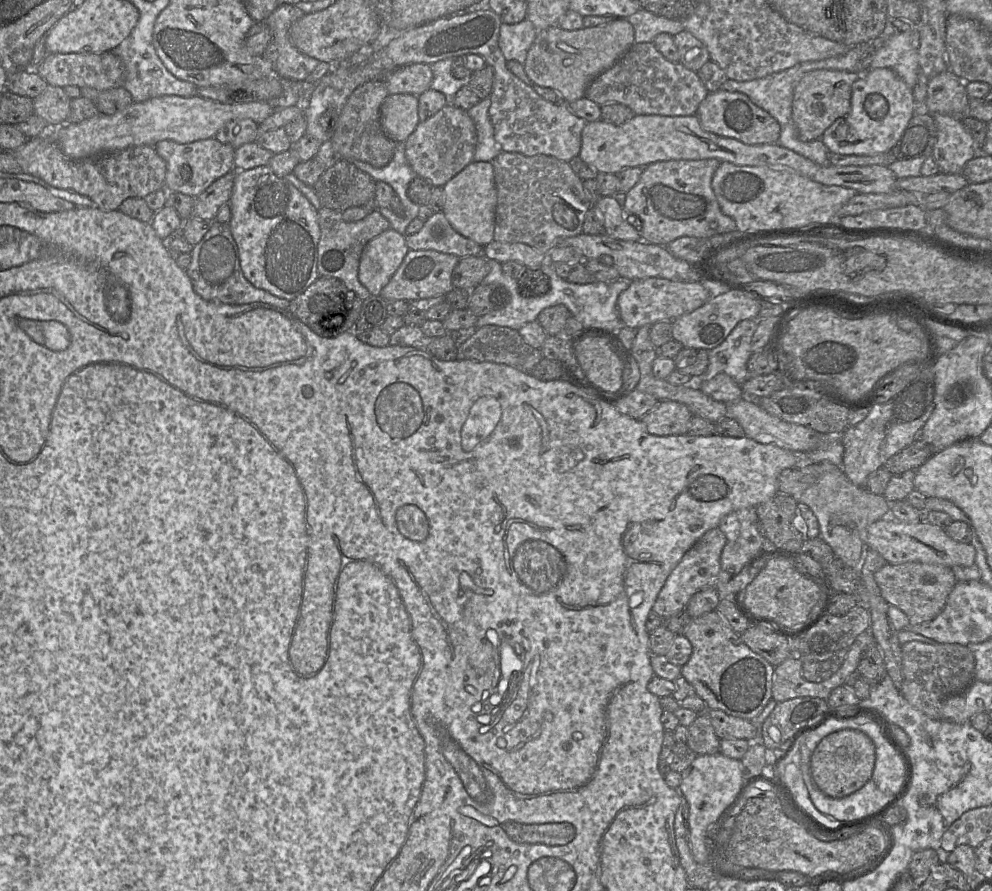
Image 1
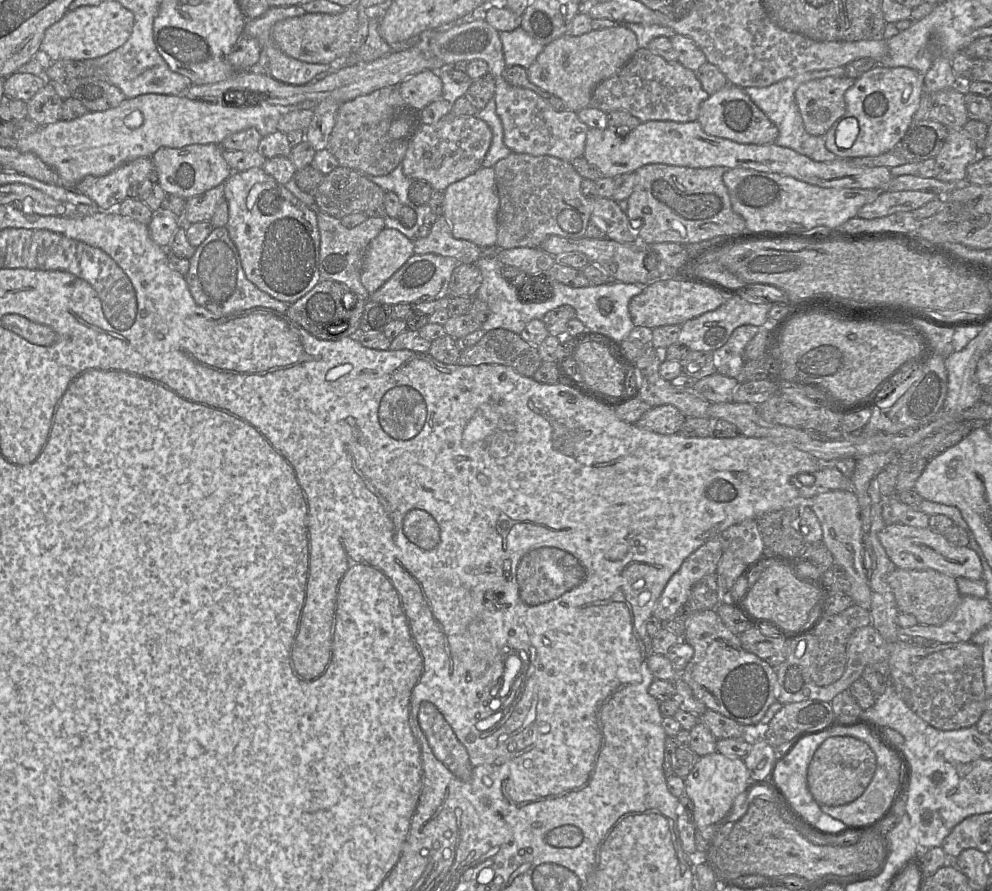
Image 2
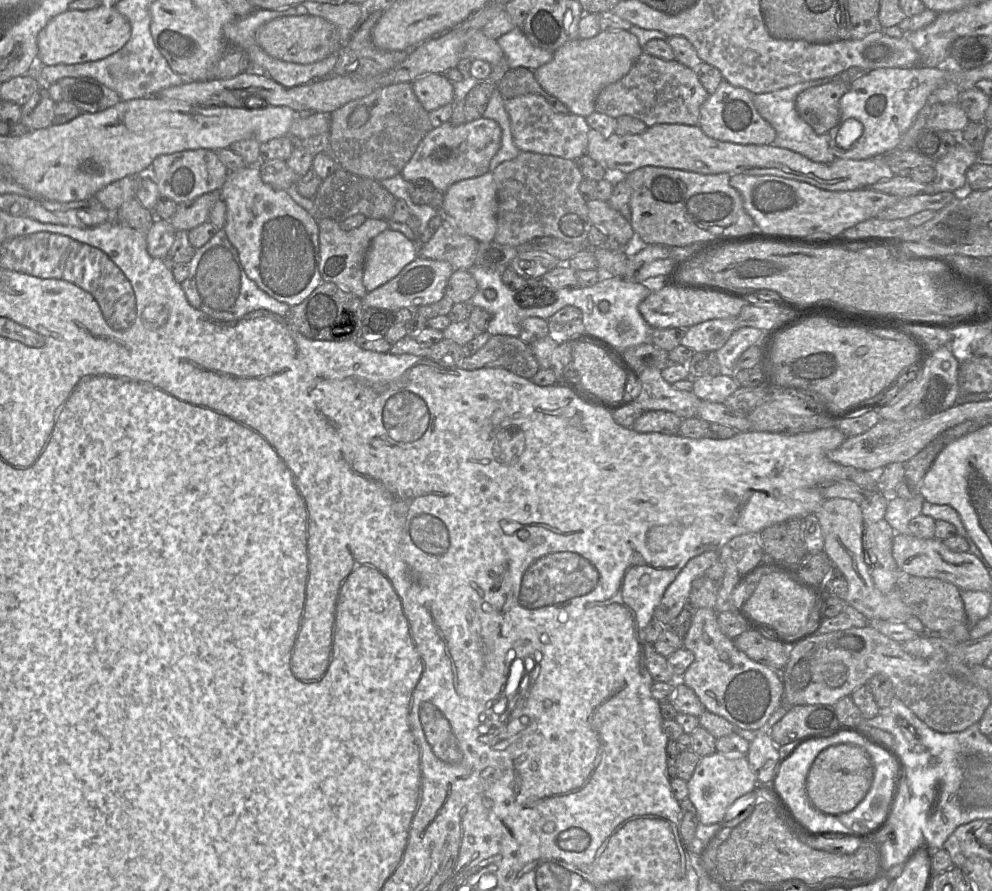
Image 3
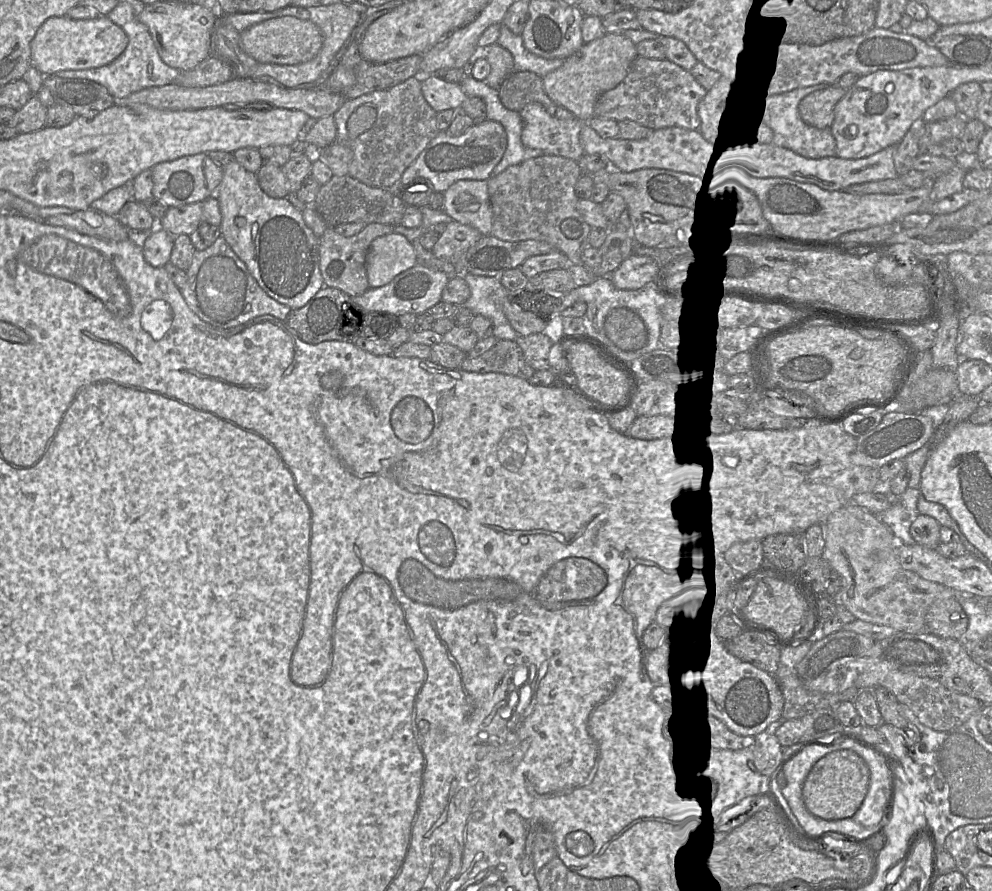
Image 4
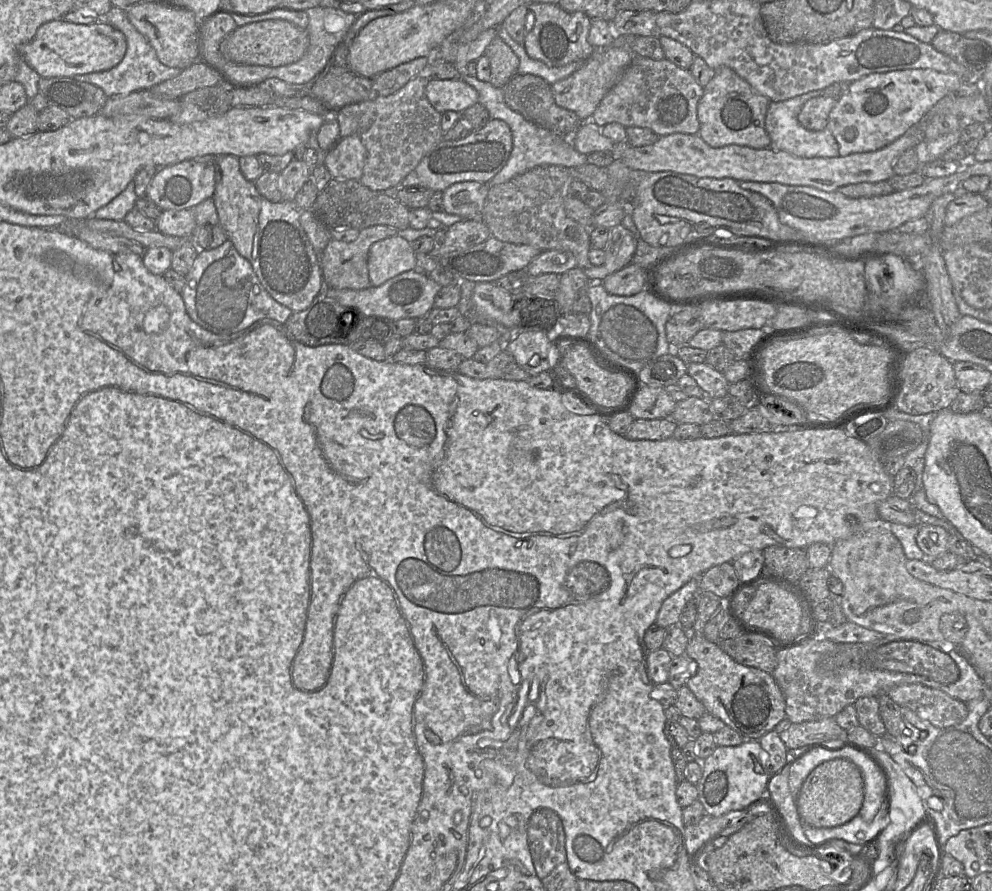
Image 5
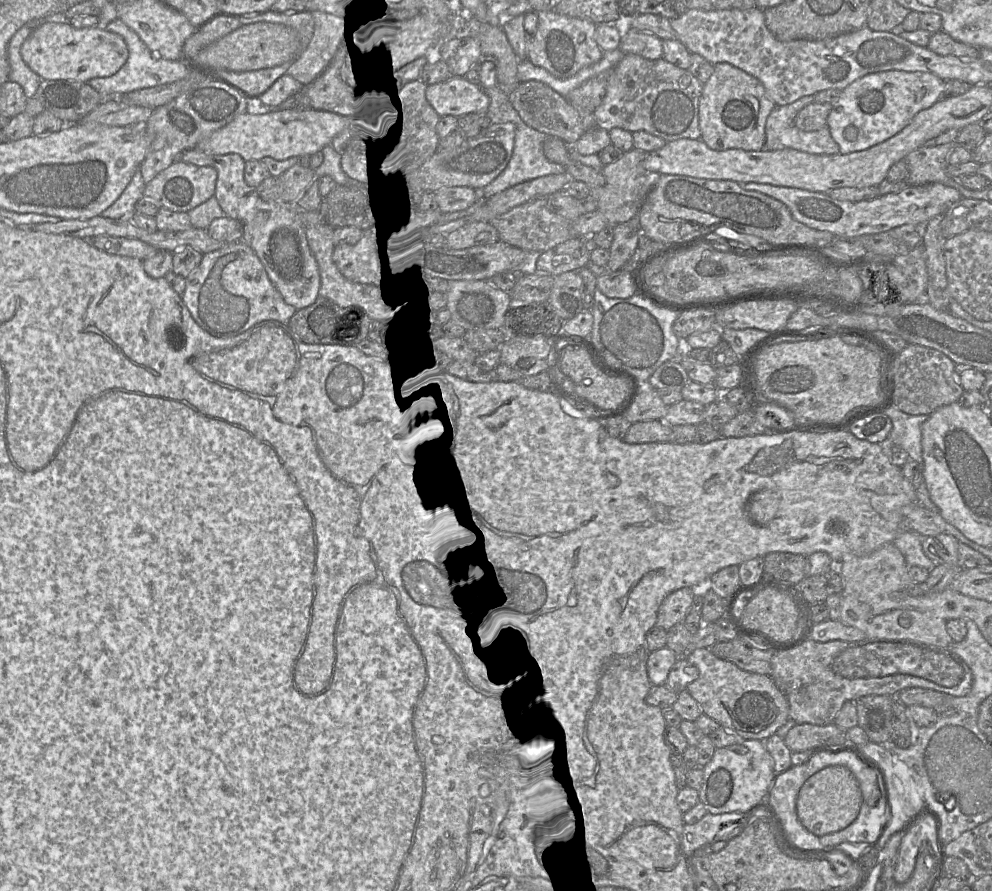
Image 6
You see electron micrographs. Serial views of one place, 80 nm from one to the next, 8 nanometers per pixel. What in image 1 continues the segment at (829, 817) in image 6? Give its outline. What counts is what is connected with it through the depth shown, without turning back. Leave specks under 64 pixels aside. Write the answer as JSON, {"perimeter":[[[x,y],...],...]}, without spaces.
{"perimeter":[[[841,729],[825,736],[815,748],[810,770],[814,783],[827,796],[846,797],[871,780],[875,765],[875,746],[872,740],[856,729]]]}

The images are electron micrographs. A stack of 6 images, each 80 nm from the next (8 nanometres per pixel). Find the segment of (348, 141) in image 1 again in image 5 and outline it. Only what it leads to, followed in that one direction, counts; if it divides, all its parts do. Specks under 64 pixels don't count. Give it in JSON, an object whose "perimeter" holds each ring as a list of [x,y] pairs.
{"perimeter":[[[427,77],[412,78],[397,92],[374,100],[346,105],[333,114],[340,127],[340,138],[358,135],[361,115],[374,112],[371,126],[359,137],[366,149],[366,159],[360,183],[374,191],[399,186],[401,181],[419,164],[421,159],[443,139],[441,113],[435,110],[425,94]]]}

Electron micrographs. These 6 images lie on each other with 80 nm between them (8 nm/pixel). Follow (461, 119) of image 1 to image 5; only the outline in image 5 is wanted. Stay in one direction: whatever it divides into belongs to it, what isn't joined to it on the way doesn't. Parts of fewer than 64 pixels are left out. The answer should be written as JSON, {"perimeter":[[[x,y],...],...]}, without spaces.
{"perimeter":[[[491,119],[483,128],[471,131],[459,140],[443,140],[429,151],[399,185],[425,185],[432,191],[443,192],[449,186],[466,181],[488,184],[507,163],[513,147],[512,132],[507,123]]]}

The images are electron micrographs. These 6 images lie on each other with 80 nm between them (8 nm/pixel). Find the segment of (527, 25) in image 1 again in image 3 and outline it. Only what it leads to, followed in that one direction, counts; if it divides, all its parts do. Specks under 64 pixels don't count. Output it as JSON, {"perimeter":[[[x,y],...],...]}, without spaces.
{"perimeter":[[[515,27],[497,40],[511,69],[525,67],[532,71],[550,62],[553,52],[535,46],[522,28]]]}

